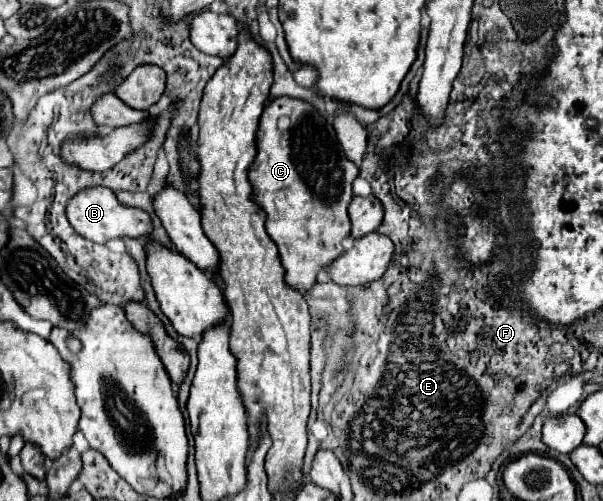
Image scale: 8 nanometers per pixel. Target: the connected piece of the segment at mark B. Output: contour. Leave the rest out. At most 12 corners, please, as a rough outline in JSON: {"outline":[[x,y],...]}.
{"outline":[[105,186],[67,204],[83,238],[105,244],[153,234],[141,208],[121,204]]}

